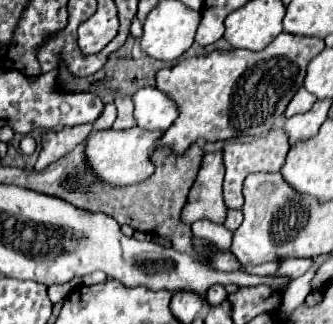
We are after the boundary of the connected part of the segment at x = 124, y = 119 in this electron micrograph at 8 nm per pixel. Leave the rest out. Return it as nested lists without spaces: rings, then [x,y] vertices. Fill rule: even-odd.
[[[117,96],[115,98],[115,106],[117,106],[117,118],[113,122],[113,128],[115,130],[127,130],[127,128],[135,126],[133,100],[129,96]]]

